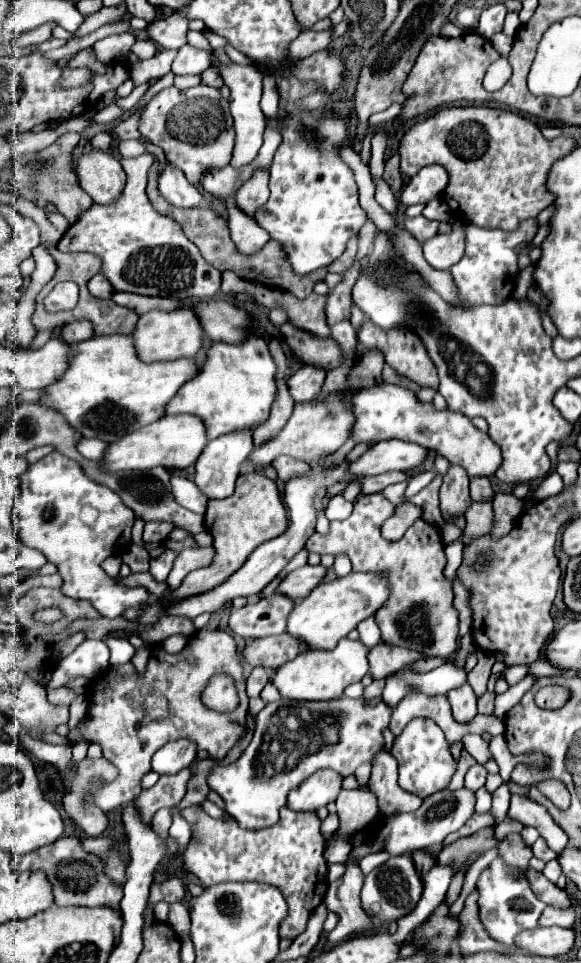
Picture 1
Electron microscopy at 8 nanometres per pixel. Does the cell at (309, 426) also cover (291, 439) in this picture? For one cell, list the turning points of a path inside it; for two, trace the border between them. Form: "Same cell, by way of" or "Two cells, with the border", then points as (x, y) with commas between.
Same cell, by way of (299, 430)

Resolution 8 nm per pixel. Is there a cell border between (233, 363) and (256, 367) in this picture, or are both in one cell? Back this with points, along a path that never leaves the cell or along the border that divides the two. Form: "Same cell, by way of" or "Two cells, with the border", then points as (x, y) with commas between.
Same cell, by way of (245, 365)

